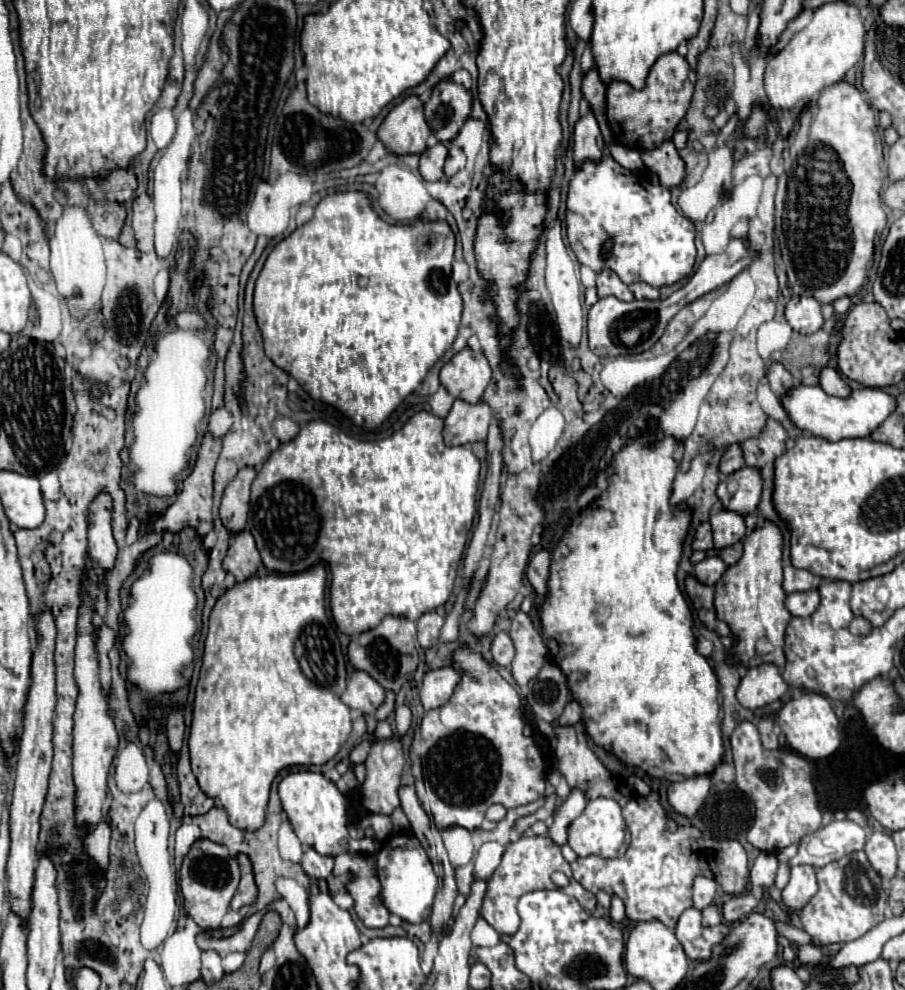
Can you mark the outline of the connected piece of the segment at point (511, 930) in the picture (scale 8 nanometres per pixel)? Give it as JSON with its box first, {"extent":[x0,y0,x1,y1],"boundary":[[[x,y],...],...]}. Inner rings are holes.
{"extent":[480,835,596,935],"boundary":[[[522,835],[518,841],[510,843],[504,851],[504,857],[500,861],[500,865],[496,867],[492,879],[488,881],[488,889],[484,895],[484,903],[480,909],[480,915],[498,931],[504,935],[514,935],[518,931],[520,925],[520,917],[516,913],[516,903],[524,893],[530,891],[538,891],[538,889],[554,889],[556,885],[552,883],[552,873],[562,871],[566,877],[570,877],[570,885],[564,889],[566,893],[570,893],[572,897],[578,899],[578,903],[588,911],[594,913],[596,909],[596,897],[594,893],[586,891],[580,883],[572,881],[572,873],[570,873],[570,863],[562,857],[562,851],[556,843],[552,843],[552,839],[548,835]]]}

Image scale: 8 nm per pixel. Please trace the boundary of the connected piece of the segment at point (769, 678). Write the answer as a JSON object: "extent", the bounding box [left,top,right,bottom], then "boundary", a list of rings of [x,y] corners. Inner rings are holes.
{"extent":[736,663,788,709],"boundary":[[[762,663],[758,667],[748,669],[748,673],[740,681],[736,697],[742,707],[756,709],[786,697],[786,693],[788,685],[782,679],[778,667],[774,663]]]}

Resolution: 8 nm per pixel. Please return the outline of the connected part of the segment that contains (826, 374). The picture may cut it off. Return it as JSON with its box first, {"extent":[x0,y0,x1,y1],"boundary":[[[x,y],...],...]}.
{"extent":[820,367,850,397],"boundary":[[[832,367],[822,369],[822,373],[820,373],[820,387],[828,395],[834,395],[834,397],[846,397],[850,393],[850,387],[844,381],[844,377],[836,369],[832,369]]]}

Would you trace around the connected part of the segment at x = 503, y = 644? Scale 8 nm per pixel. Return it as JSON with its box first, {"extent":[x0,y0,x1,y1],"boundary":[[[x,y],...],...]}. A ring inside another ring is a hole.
{"extent":[490,631,514,667],"boundary":[[[500,631],[494,641],[492,641],[492,647],[490,647],[490,653],[492,653],[492,659],[494,663],[502,665],[502,667],[510,667],[512,659],[514,659],[514,645],[508,637],[508,633]]]}

